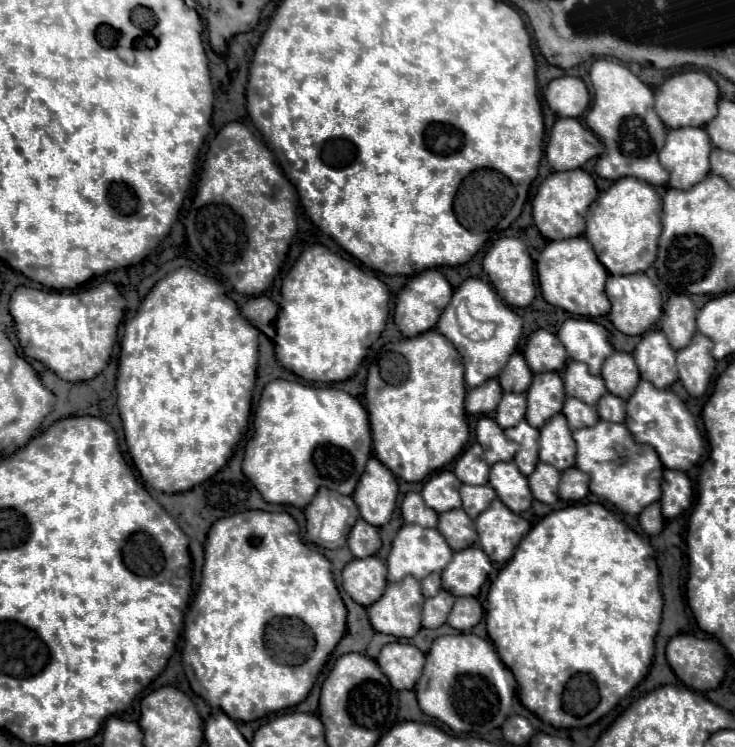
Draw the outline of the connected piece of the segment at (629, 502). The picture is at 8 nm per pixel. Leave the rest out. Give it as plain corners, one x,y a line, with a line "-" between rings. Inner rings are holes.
599,420
593,428
581,428
573,432
573,440
577,442
577,468
589,474
591,494
611,502
617,510
633,516
661,498
663,464
655,448
635,442
625,424

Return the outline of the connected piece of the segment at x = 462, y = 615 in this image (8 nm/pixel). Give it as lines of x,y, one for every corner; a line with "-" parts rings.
457,598
455,606
447,618
447,624
457,630
471,630
483,616
483,608
475,598

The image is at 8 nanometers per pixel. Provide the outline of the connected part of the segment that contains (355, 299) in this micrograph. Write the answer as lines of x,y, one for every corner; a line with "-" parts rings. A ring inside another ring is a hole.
323,244
307,247
297,258
295,266
283,278
282,300
276,317
275,356
281,364
289,364
289,370
309,382
341,382
351,378
363,362
369,346
385,330
389,316
391,292
377,276
363,272
357,264
341,258
-
311,348
311,360
305,360
-
291,360
305,360
307,364
291,364

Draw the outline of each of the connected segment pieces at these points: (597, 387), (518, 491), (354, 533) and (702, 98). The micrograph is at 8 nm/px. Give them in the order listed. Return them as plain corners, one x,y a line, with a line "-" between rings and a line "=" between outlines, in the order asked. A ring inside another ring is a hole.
573,360
565,366
563,382
565,382
567,396
573,396
573,398
577,398
589,406
595,406
597,400
607,392
601,376
589,374
585,364
573,362
=
501,462
491,466
489,484
495,488
499,500
513,512
521,514
531,508
533,496
527,478
519,472
515,462
=
359,518
349,534
347,544
355,558
367,558
367,556
373,556
381,548
381,538
375,526
=
683,72
665,80
655,88
655,112
667,128
685,128
685,126
705,126
713,116
717,116
719,88
705,72

